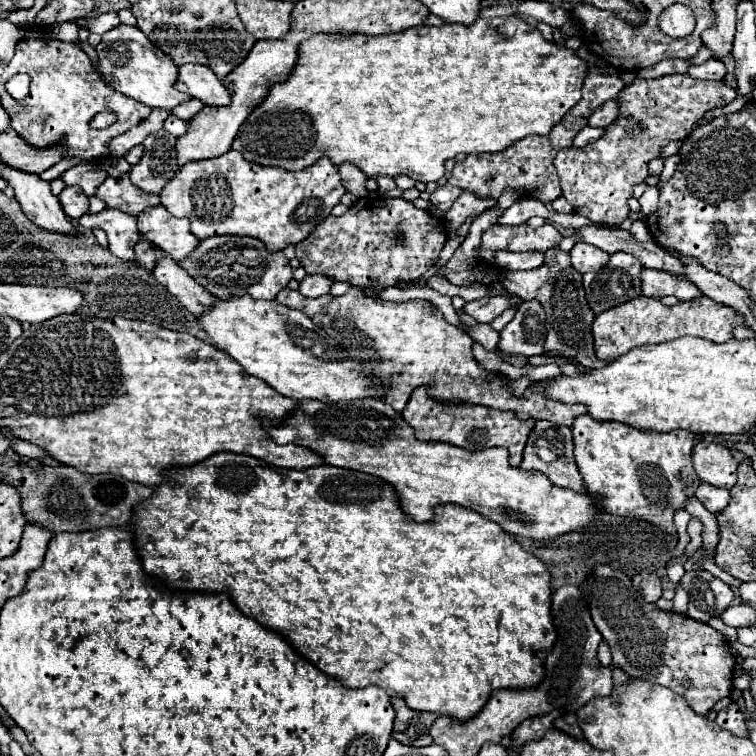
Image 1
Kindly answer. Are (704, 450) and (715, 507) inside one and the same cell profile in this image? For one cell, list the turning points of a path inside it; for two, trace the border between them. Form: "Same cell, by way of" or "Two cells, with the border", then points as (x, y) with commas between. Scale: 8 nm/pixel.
Two cells, with the border (702, 482), (710, 483), (715, 487), (730, 490)

